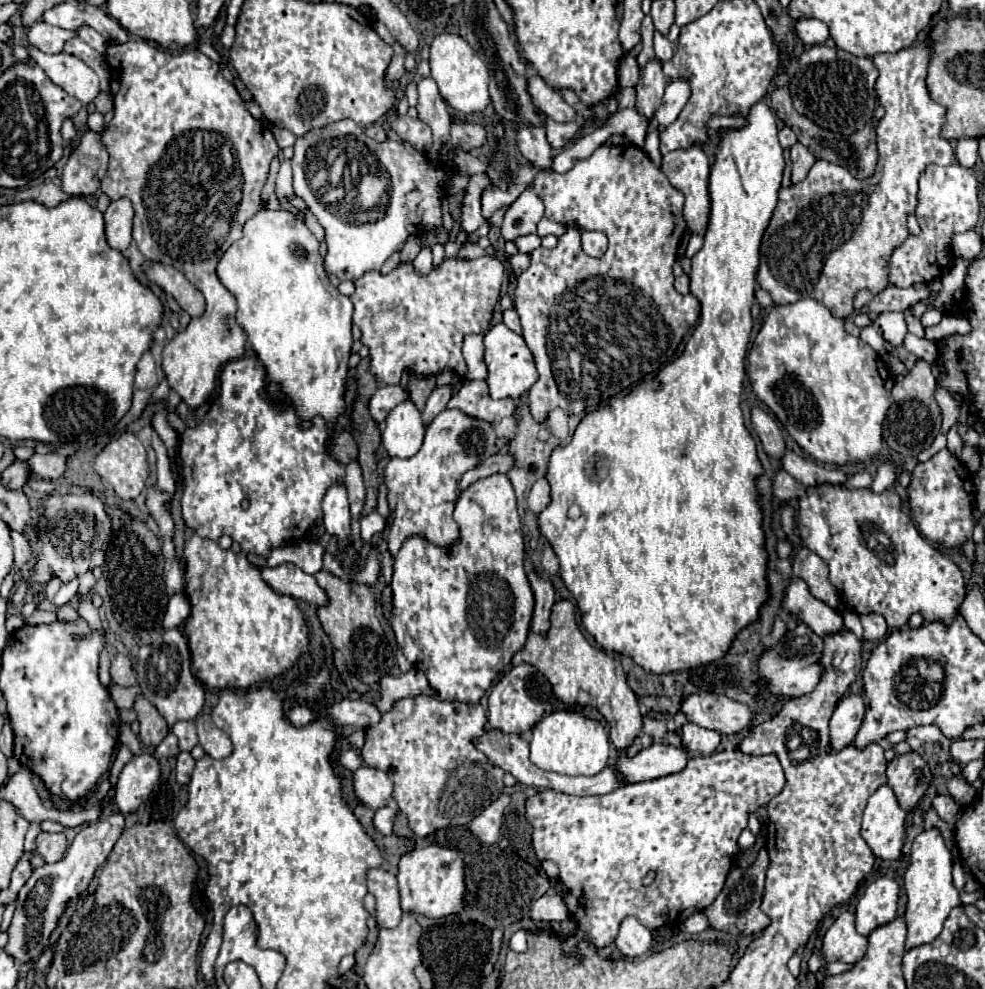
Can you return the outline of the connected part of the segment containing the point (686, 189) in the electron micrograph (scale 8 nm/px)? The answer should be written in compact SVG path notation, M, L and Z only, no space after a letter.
M692 146L688 150L674 150L664 156L662 160L662 172L668 176L670 184L678 188L684 196L684 220L688 224L688 230L702 236L702 230L706 230L706 218L710 218L710 194L706 190L708 178L710 178L710 162L708 156L700 146Z

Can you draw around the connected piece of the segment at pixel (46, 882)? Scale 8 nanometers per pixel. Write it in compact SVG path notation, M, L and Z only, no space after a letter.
M122 814L104 816L98 820L98 824L90 824L88 828L82 828L74 836L66 856L60 862L46 864L32 872L28 882L18 892L14 918L8 928L8 944L4 946L6 954L10 954L18 964L28 964L42 954L42 950L48 944L50 934L56 930L68 902L78 898L80 892L84 892L88 888L88 884L94 878L96 868L108 858L112 846L116 844L116 840L120 838L122 832L124 832Z

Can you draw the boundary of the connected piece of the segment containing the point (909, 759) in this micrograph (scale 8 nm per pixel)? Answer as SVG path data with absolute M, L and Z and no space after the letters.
M902 754L888 764L888 786L894 790L902 810L910 812L928 792L932 772L920 754Z

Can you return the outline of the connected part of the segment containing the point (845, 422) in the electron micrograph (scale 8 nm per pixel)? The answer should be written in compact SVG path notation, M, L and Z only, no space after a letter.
M802 298L794 304L774 306L770 310L770 314L764 318L764 324L762 324L762 328L760 328L758 336L754 338L752 348L748 352L748 378L750 378L754 394L776 414L776 418L782 422L782 426L788 430L788 434L814 460L824 462L824 464L840 464L840 466L844 466L844 464L868 464L880 452L880 448L882 448L882 422L884 422L886 412L888 412L890 402L892 402L892 394L890 394L892 382L888 384L890 374L886 370L886 364L882 362L882 358L870 346L866 346L866 342L862 342L860 338L856 338L852 334L846 334L844 322L840 318L834 318L830 314L830 310L826 310L826 306L822 306L818 300Z

